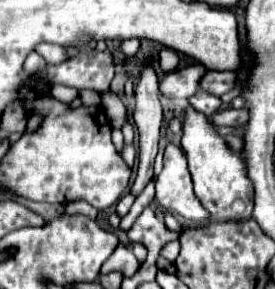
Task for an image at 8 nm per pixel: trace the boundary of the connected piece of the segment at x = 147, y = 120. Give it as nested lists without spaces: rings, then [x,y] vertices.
[[[150,56],[144,60],[144,70],[136,84],[132,116],[140,138],[140,152],[138,152],[140,164],[138,164],[138,176],[132,184],[132,194],[140,194],[148,184],[148,180],[152,178],[152,166],[154,166],[154,156],[158,152],[160,126],[162,126],[158,76],[152,68]]]

